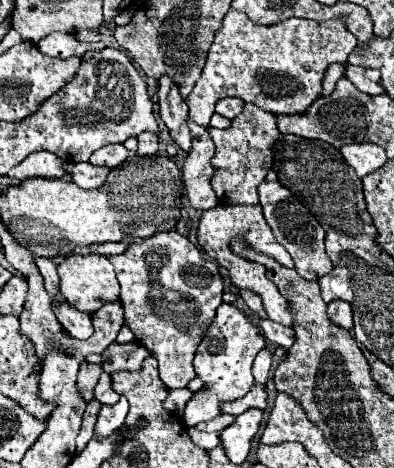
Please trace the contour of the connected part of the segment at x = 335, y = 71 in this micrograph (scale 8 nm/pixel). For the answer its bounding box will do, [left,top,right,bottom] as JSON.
[322,64,346,94]

